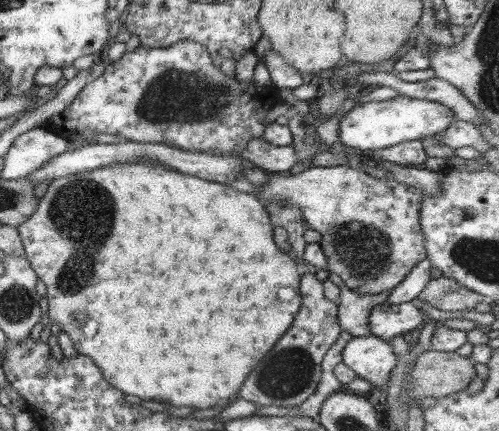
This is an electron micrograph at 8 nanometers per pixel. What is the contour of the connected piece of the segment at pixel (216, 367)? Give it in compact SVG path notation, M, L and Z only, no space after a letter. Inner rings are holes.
M126 161L96 171L78 172L53 179L30 219L16 229L25 249L25 258L30 262L30 267L36 272L38 279L47 287L45 296L48 299L47 314L50 319L58 323L62 332L70 336L78 354L91 357L108 383L125 394L136 395L142 400L206 409L214 405L224 405L224 401L228 399L236 399L246 375L291 327L301 306L302 299L298 293L301 275L297 263L291 253L282 253L276 247L272 239L274 226L268 217L265 203L258 196L224 184L208 183L150 161ZM280 287L290 287L297 292L290 303L280 301Z

